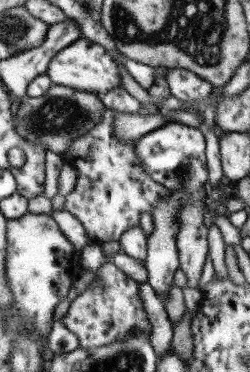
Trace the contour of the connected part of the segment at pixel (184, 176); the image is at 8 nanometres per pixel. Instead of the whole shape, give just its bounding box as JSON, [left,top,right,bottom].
[134,122,207,197]

